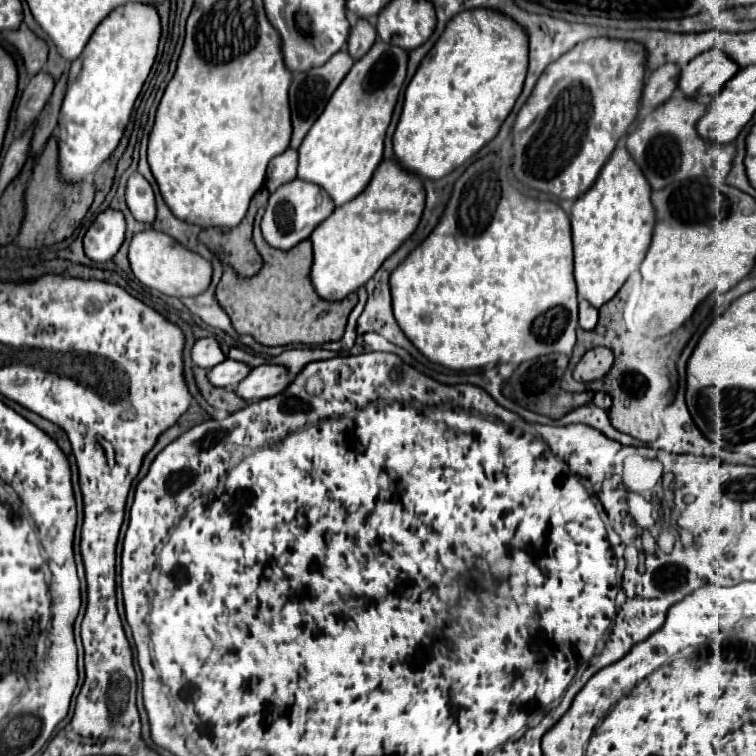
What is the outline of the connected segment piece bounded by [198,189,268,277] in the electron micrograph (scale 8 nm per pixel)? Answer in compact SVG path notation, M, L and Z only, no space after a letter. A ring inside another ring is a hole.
M266 189L258 191L258 195L254 195L254 199L250 201L246 217L238 227L230 229L230 235L218 227L204 229L198 235L198 241L204 243L226 267L232 267L240 277L252 277L262 267L262 259L252 243L252 223L256 211L266 205L266 201Z

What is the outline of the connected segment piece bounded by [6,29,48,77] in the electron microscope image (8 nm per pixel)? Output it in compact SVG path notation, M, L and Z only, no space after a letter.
M28 29L8 31L6 39L18 49L18 53L20 53L20 57L24 61L28 77L34 77L46 63L48 47L38 37L34 37L34 33L28 31Z

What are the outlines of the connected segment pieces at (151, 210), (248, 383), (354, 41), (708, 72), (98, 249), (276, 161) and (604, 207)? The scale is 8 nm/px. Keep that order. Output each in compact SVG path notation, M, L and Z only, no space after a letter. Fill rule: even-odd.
M138 171L126 183L126 205L132 211L136 221L152 223L156 217L154 191L150 183Z
M260 365L254 367L236 387L234 393L244 401L258 401L264 397L274 397L290 383L288 371L280 365Z
M358 19L356 27L350 31L350 37L348 37L348 53L352 55L354 61L358 61L362 59L362 55L370 51L374 41L376 41L374 25L370 25L370 21L366 19Z
M706 51L692 59L680 71L678 87L686 97L708 97L716 95L726 81L738 71L738 65L722 51Z
M104 211L96 217L84 235L84 253L94 263L110 261L124 241L124 215L120 211Z
M288 149L282 155L276 155L270 161L270 167L266 171L266 189L268 189L268 193L274 193L280 185L290 183L296 177L296 165L298 165L296 151Z
M616 147L608 163L602 167L596 183L582 197L576 199L570 213L570 223L572 223L572 241L574 241L574 277L576 277L578 297L582 297L580 327L590 331L598 323L596 307L608 303L620 291L620 287L630 277L630 273L640 269L640 263L646 255L654 229L654 207L650 203L650 185L646 183L646 177L638 171L638 167L634 167L634 161L630 159L630 155L626 155L624 147Z

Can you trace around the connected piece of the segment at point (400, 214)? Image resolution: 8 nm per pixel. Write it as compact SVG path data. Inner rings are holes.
M382 161L366 191L350 203L334 209L334 213L310 235L314 249L310 279L318 297L326 301L342 301L366 285L384 259L388 259L402 245L402 241L412 235L420 221L424 199L426 193L420 179L406 175L406 171L402 171L394 161Z

